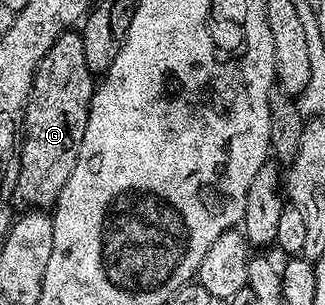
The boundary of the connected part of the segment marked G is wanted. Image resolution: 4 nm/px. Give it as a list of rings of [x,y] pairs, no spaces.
[[[81,32],[61,33],[56,39],[56,43],[52,43],[48,55],[44,55],[44,59],[38,64],[38,70],[34,73],[32,91],[26,104],[24,128],[20,133],[17,200],[27,201],[30,204],[27,206],[30,207],[57,206],[60,191],[64,191],[64,183],[68,183],[68,175],[72,175],[72,171],[76,167],[80,143],[84,139],[84,131],[90,114],[90,100],[95,88],[95,74],[90,72],[88,63],[84,63],[84,43]]]

